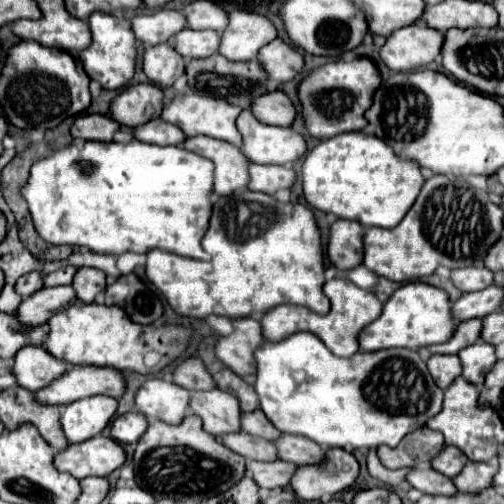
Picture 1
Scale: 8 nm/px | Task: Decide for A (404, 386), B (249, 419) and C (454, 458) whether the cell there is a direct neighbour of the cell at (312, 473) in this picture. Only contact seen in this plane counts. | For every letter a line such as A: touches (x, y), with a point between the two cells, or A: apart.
A: touches (340, 447)
B: apart
C: apart

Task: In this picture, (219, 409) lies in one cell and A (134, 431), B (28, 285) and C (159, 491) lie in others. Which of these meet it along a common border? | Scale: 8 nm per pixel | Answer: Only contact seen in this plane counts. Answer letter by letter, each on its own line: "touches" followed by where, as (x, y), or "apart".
A: apart
B: apart
C: touches (201, 424)

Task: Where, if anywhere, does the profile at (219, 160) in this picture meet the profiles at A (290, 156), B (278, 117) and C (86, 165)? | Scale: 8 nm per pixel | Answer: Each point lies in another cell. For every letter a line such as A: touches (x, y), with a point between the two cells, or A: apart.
A: touches (243, 155)
B: apart
C: touches (204, 157)

